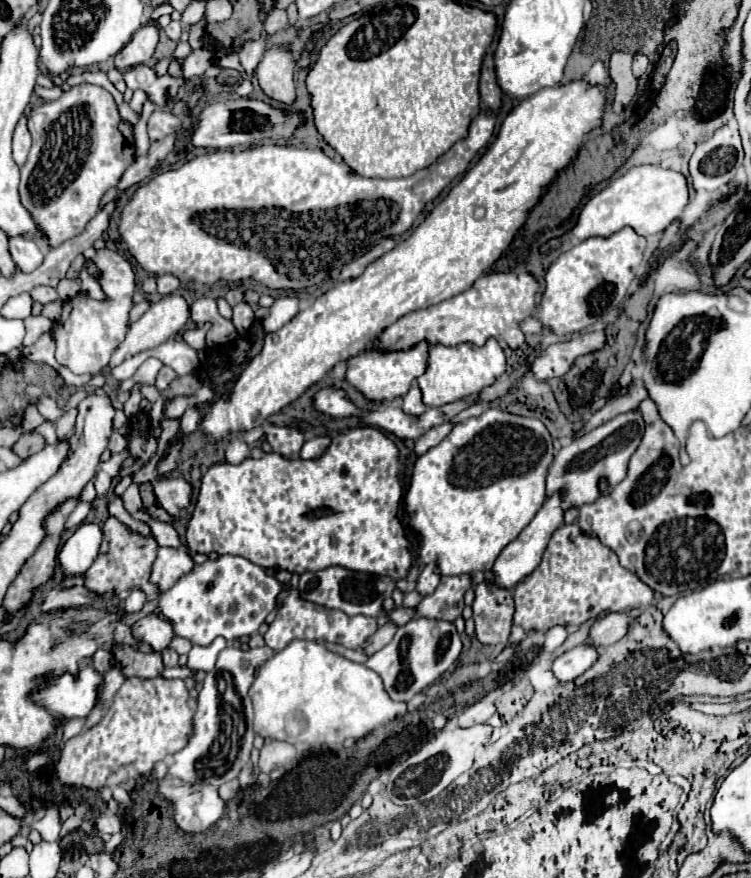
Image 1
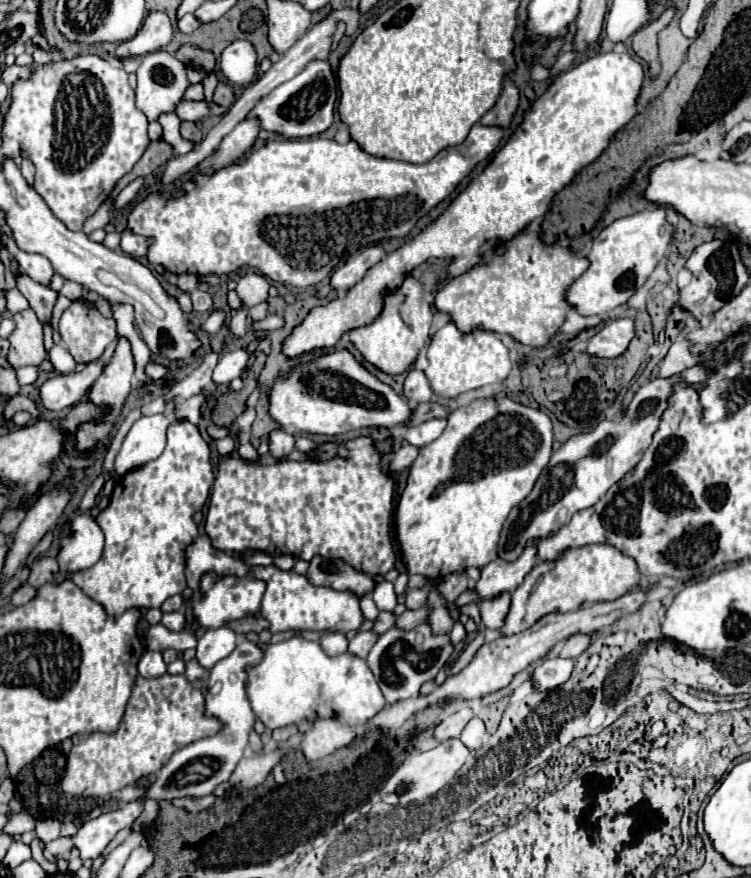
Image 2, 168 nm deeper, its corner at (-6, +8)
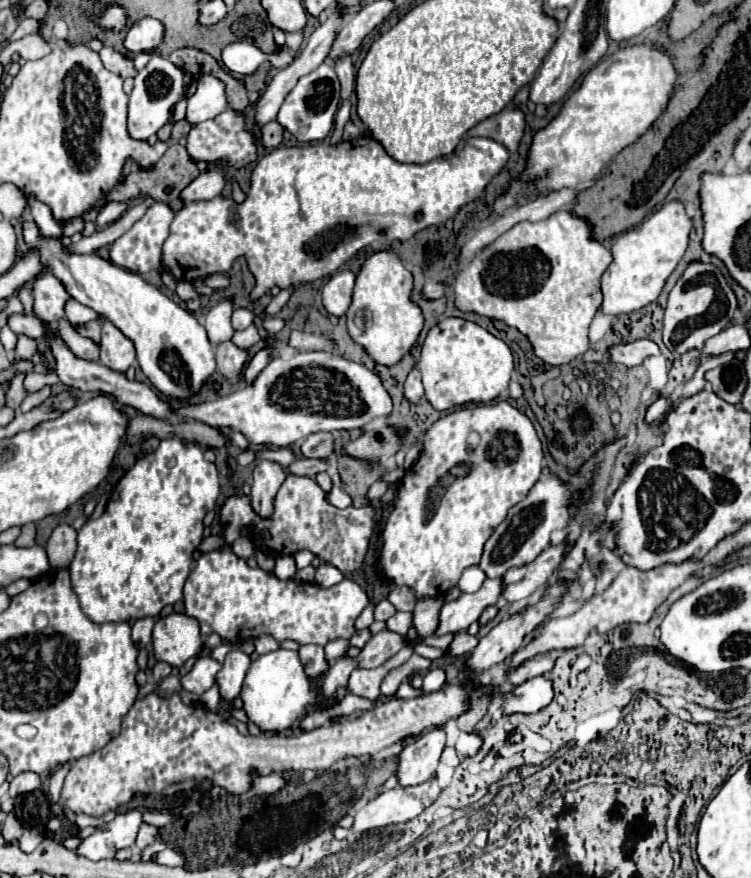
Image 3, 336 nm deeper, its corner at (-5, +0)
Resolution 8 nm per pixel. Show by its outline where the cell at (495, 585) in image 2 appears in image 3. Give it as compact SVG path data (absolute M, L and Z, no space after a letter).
M486 579L478 591L462 593L458 601L444 601L434 637L466 631L468 625L474 623L488 605L494 605L498 601L498 597L500 597L500 581Z

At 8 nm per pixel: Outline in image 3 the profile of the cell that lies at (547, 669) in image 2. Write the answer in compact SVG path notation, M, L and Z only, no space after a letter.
M538 675L506 693L502 699L502 711L504 715L536 713L544 709L552 701L552 697L554 697L552 681L546 679L544 675Z

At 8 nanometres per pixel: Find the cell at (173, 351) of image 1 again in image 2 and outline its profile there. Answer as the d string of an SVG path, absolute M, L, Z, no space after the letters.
M213 311L213 313L205 319L205 323L201 325L201 329L211 335L215 335L215 333L223 327L223 323L225 323L225 313L223 313L223 311Z

